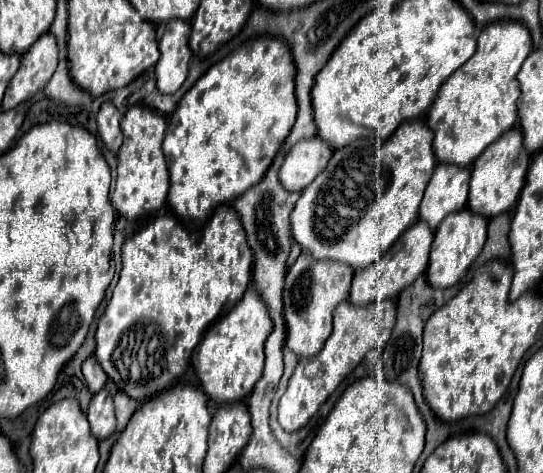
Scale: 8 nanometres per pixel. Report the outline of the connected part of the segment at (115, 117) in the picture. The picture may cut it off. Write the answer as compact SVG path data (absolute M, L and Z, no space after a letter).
M103 103L97 113L97 131L101 141L107 149L117 151L123 143L123 131L121 131L121 113L113 103Z

